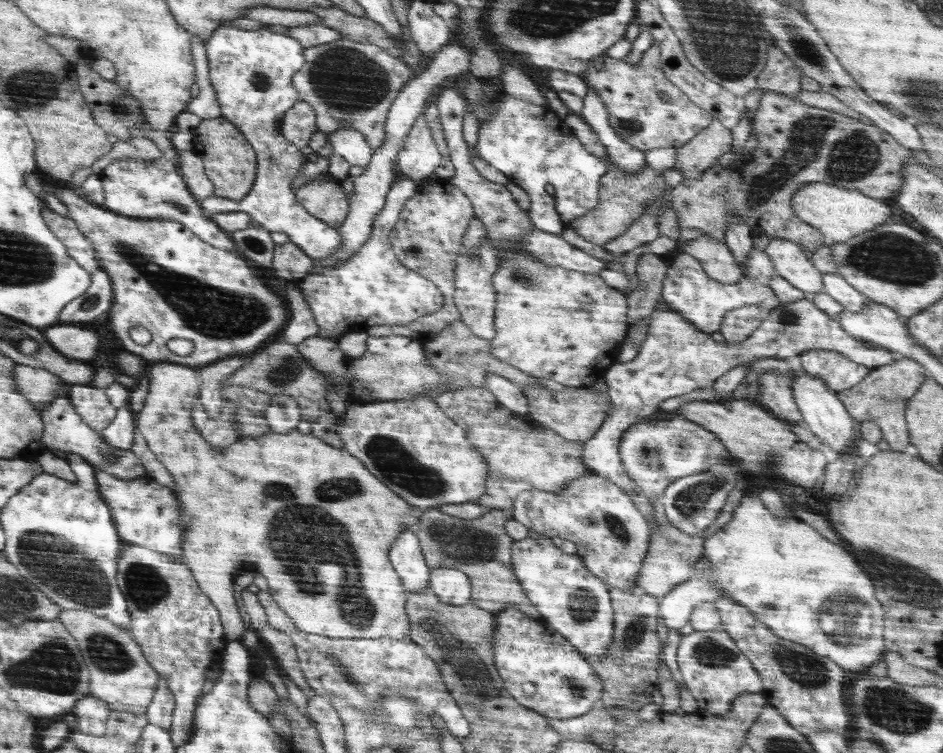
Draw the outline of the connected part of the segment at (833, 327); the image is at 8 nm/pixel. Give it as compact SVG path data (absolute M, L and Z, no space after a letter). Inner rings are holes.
M809 297L782 303L765 313L763 324L745 341L730 345L714 341L710 334L698 330L684 316L669 308L663 300L657 302L657 308L651 315L649 325L651 326L649 334L641 345L637 358L629 363L614 363L607 368L603 376L608 384L610 400L616 410L609 412L597 434L585 443L584 463L592 471L622 487L634 500L634 506L650 523L654 522L651 500L641 494L640 487L625 471L624 461L620 455L620 443L624 432L633 424L644 421L658 411L658 405L662 401L696 389L710 388L720 376L751 360L758 361L772 357L788 359L791 356L800 356L806 351L827 350L839 352L862 366L875 369L890 364L897 356L892 351L849 335L838 321L822 312L822 309L819 309Z

